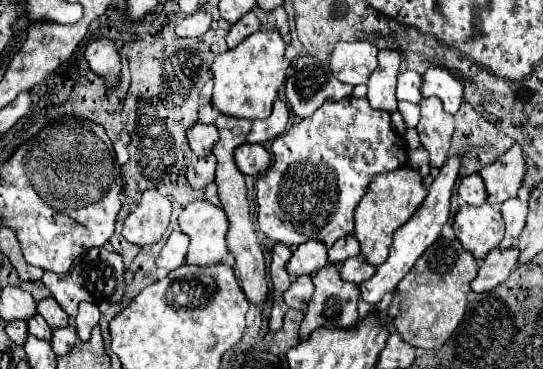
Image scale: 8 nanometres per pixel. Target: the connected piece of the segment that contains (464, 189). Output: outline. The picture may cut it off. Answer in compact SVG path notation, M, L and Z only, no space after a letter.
M472 174L462 180L458 188L458 198L460 198L460 204L470 204L470 206L486 204L488 196L486 196L486 188L480 174Z

